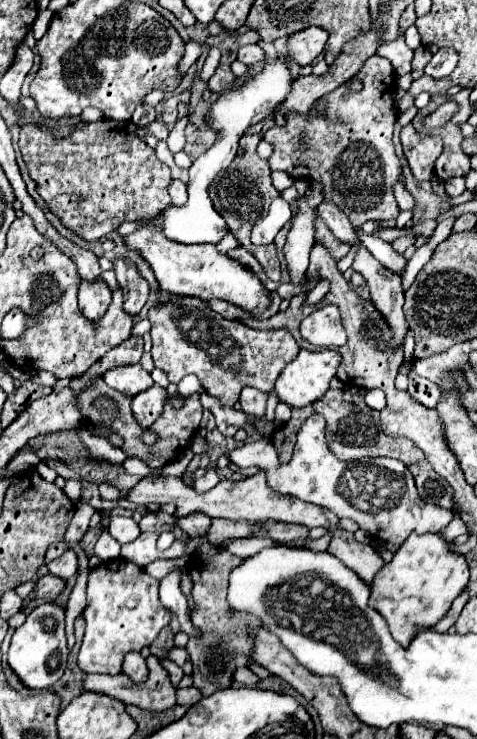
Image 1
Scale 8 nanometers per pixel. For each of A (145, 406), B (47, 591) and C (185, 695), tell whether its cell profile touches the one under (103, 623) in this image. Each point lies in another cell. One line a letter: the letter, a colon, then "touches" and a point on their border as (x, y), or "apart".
A: apart
B: apart
C: apart

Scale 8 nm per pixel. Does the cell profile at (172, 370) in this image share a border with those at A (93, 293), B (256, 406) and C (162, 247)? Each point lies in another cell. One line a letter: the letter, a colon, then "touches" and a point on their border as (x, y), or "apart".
A: apart
B: touches (251, 387)
C: touches (186, 296)

